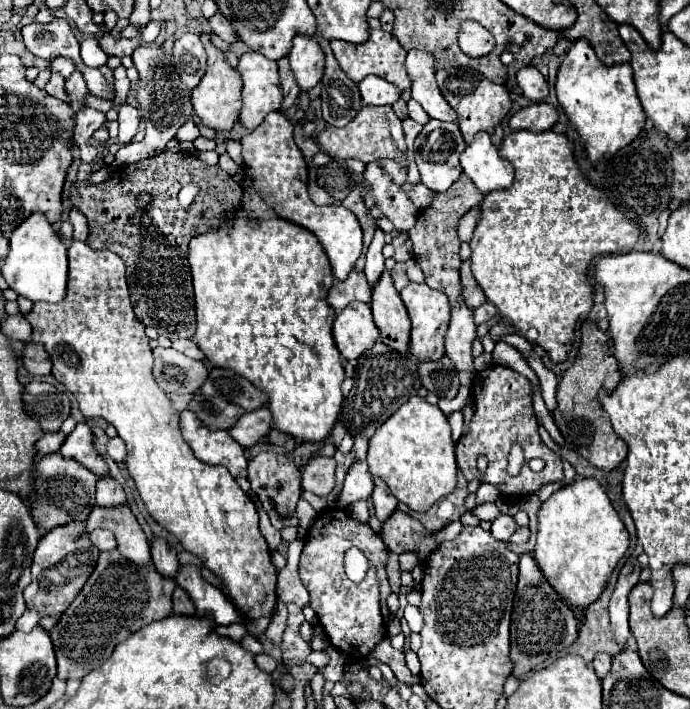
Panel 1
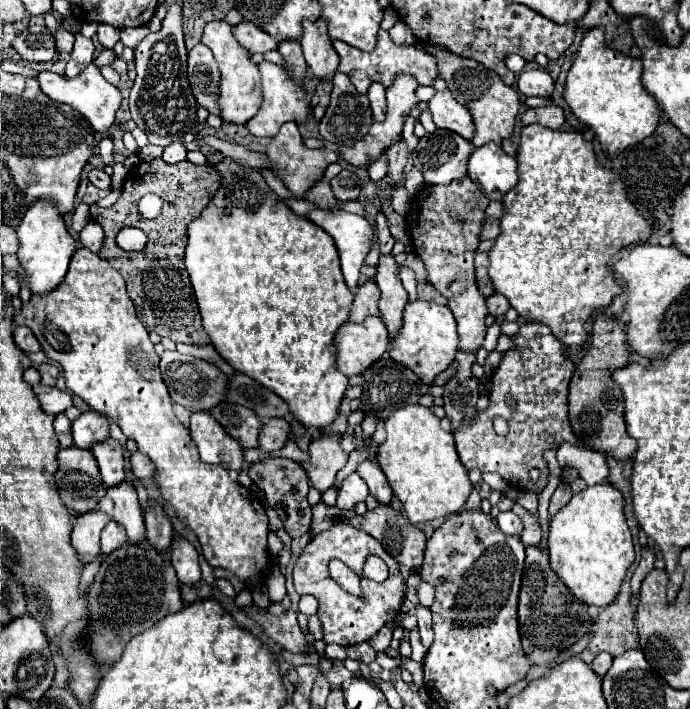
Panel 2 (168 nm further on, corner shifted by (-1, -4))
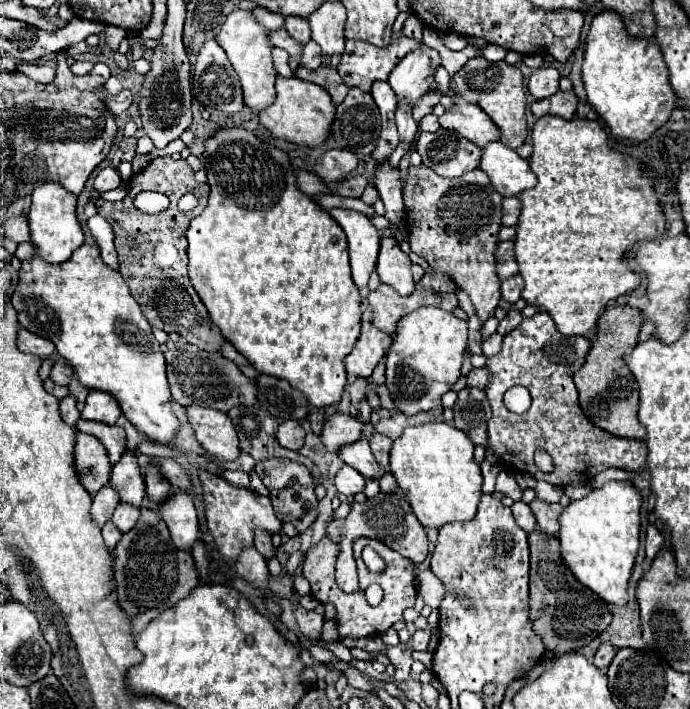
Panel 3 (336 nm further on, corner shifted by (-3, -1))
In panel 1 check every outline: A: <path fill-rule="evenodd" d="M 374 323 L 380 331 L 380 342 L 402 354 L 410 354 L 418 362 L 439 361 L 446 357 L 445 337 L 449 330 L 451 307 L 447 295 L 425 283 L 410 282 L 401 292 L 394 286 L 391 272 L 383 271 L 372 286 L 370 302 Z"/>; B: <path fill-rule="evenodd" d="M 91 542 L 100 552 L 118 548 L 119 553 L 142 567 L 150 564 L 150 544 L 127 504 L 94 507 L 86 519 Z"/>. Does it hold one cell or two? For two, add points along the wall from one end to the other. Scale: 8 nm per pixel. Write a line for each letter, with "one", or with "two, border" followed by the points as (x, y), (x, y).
A: two, border (400, 292), (400, 299), (410, 320), (408, 353)
B: two, border (89, 533), (95, 527), (106, 527), (114, 536), (117, 547)

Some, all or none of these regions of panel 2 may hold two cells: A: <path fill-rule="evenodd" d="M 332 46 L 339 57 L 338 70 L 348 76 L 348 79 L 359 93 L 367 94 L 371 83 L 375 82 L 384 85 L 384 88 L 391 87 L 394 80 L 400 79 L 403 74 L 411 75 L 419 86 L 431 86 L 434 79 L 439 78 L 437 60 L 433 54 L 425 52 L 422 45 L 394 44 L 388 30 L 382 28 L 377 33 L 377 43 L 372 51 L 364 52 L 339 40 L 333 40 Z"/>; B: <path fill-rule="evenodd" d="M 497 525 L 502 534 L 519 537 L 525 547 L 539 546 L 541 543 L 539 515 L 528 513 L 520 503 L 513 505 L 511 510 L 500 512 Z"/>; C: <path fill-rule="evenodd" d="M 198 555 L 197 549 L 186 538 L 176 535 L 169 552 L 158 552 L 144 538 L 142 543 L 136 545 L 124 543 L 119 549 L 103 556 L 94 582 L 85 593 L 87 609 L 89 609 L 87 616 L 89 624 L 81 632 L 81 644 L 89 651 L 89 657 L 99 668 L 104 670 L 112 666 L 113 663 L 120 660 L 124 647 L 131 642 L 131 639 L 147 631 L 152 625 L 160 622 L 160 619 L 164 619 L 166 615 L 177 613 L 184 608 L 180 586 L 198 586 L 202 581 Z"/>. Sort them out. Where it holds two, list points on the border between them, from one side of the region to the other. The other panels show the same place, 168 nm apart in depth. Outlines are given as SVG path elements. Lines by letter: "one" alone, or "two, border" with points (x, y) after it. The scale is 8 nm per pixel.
A: one
B: two, border (511, 509), (522, 523), (519, 536)
C: two, border (169, 552), (171, 566), (175, 570), (176, 577), (181, 584)

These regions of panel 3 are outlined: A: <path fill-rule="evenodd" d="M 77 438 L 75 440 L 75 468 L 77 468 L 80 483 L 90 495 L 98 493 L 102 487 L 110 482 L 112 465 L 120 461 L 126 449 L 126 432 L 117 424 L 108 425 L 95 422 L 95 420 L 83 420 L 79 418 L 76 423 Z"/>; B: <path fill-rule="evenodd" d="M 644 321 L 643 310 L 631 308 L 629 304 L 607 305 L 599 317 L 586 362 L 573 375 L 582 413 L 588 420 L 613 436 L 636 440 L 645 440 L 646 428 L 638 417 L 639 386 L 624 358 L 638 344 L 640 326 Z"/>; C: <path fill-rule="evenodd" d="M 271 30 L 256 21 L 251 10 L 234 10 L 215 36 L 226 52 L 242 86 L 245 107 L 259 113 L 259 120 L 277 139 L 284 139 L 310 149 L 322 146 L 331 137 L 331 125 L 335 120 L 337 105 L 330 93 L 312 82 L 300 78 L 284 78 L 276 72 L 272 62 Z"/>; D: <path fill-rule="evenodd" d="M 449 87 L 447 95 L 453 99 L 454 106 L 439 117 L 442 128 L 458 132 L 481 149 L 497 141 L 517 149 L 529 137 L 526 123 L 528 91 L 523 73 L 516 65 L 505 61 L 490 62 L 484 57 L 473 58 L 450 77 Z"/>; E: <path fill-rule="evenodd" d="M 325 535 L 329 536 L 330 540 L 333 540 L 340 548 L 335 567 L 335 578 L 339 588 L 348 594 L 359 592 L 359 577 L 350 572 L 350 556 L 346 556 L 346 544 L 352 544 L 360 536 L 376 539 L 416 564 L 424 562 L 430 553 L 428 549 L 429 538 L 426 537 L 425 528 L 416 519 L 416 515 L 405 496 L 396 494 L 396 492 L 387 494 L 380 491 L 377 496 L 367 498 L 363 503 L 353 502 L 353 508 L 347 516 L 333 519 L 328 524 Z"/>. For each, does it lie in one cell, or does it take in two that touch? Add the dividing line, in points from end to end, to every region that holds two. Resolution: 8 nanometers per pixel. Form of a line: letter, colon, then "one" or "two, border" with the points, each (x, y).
A: two, border (77, 431), (94, 435), (105, 448), (111, 465)
B: one
C: two, border (278, 74), (274, 83), (275, 97), (271, 104), (259, 113)
D: two, border (452, 98), (460, 96), (467, 102), (477, 105), (497, 125), (501, 140)
E: one

